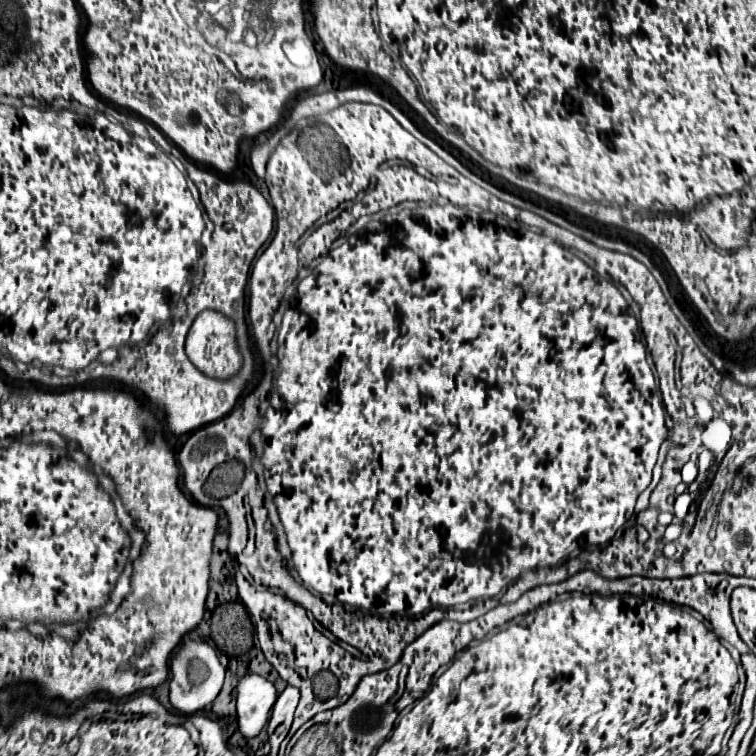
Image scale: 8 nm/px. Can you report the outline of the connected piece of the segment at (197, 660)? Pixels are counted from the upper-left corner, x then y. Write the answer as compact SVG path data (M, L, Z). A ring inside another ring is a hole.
M186 642L170 664L170 704L180 714L194 714L204 710L218 696L224 682L224 666L220 664L216 652L206 642Z

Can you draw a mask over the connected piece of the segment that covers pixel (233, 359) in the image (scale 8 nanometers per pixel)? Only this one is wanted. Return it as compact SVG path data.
M204 310L192 322L186 336L186 354L190 362L206 376L216 380L230 380L242 368L242 354L236 342L236 326L234 320L213 310Z

